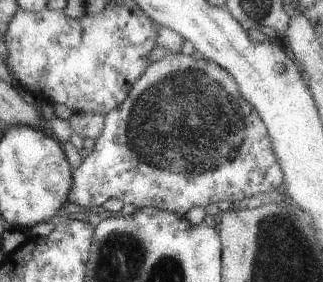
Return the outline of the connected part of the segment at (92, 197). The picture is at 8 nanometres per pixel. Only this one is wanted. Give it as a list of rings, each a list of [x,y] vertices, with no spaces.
[[[189,51],[179,54],[168,53],[162,59],[148,63],[144,72],[132,83],[126,98],[103,116],[103,127],[100,136],[95,140],[94,149],[87,154],[86,158],[82,159],[82,163],[74,171],[71,191],[65,203],[76,203],[80,207],[93,208],[101,206],[109,199],[117,199],[125,205],[134,205],[136,208],[150,207],[184,217],[191,207],[205,207],[210,204],[227,207],[237,202],[243,203],[255,194],[281,189],[282,177],[265,126],[256,111],[253,111],[253,108],[240,97],[236,83],[231,79],[231,76],[214,63],[205,61],[202,58],[192,59],[189,56]]]

